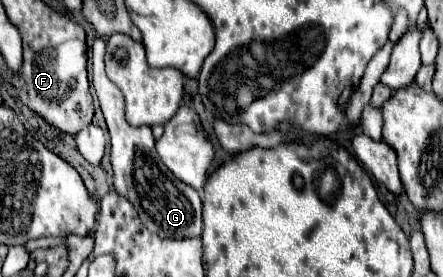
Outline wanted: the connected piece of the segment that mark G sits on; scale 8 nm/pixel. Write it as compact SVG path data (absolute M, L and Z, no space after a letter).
M96 38L92 46L92 84L104 112L104 120L110 132L112 142L112 168L114 168L114 186L120 196L124 196L140 214L142 222L150 232L162 238L198 238L202 236L202 200L198 192L178 180L156 152L156 138L150 126L134 128L124 120L124 96L108 80L104 68L106 42Z

